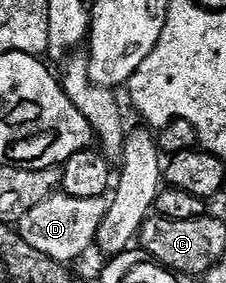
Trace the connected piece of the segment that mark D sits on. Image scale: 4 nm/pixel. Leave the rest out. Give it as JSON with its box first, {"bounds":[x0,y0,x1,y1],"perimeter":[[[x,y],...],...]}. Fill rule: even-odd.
{"bounds":[16,193,109,265],"perimeter":[[[55,193],[26,213],[16,225],[16,230],[32,249],[52,257],[57,263],[68,265],[93,246],[108,207],[109,202],[104,197],[74,198],[71,195]]]}

